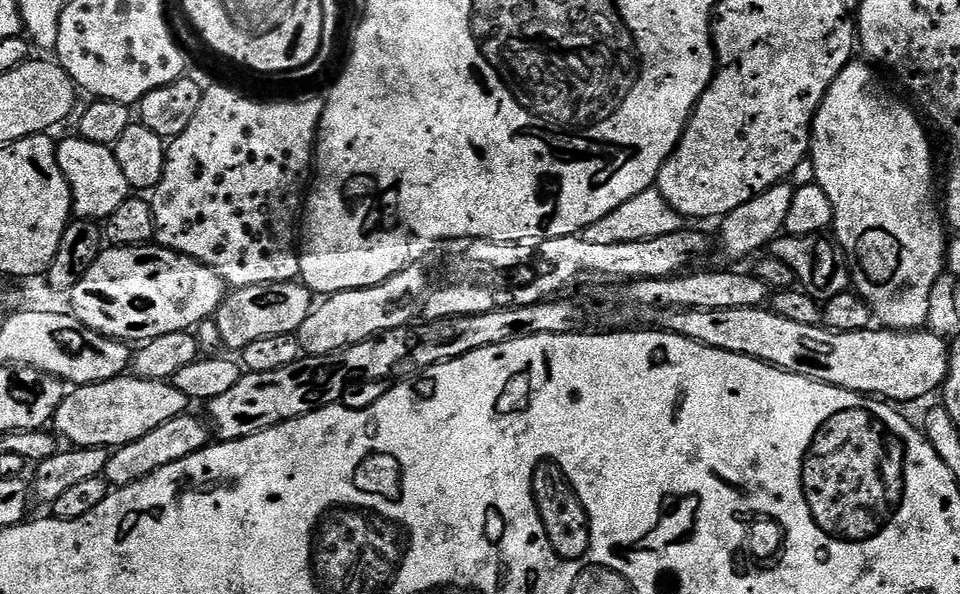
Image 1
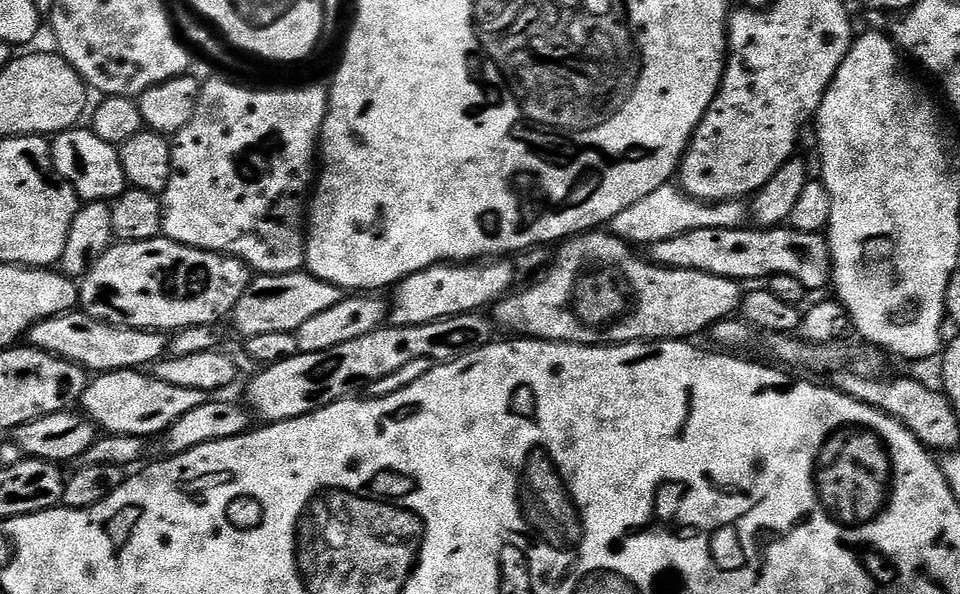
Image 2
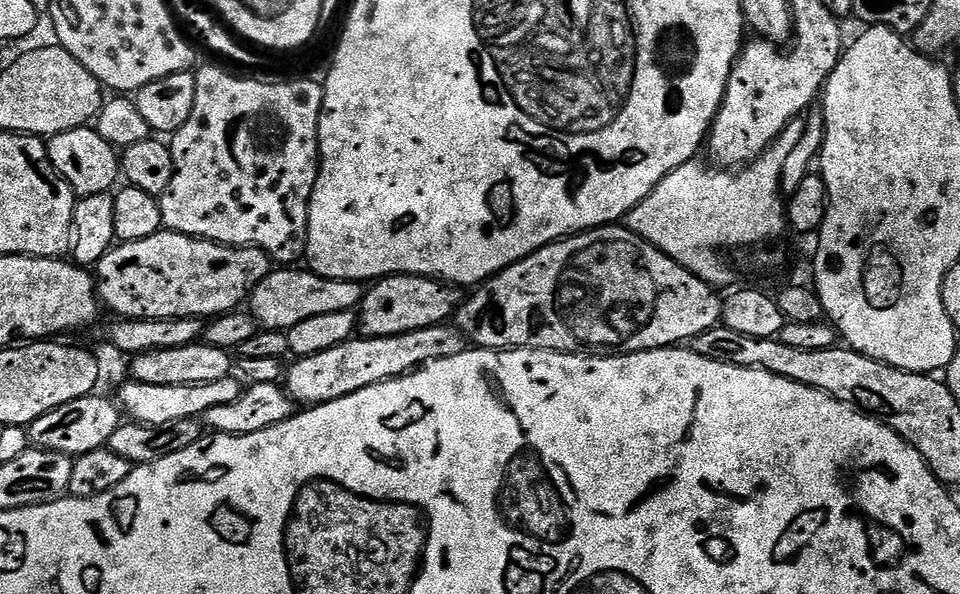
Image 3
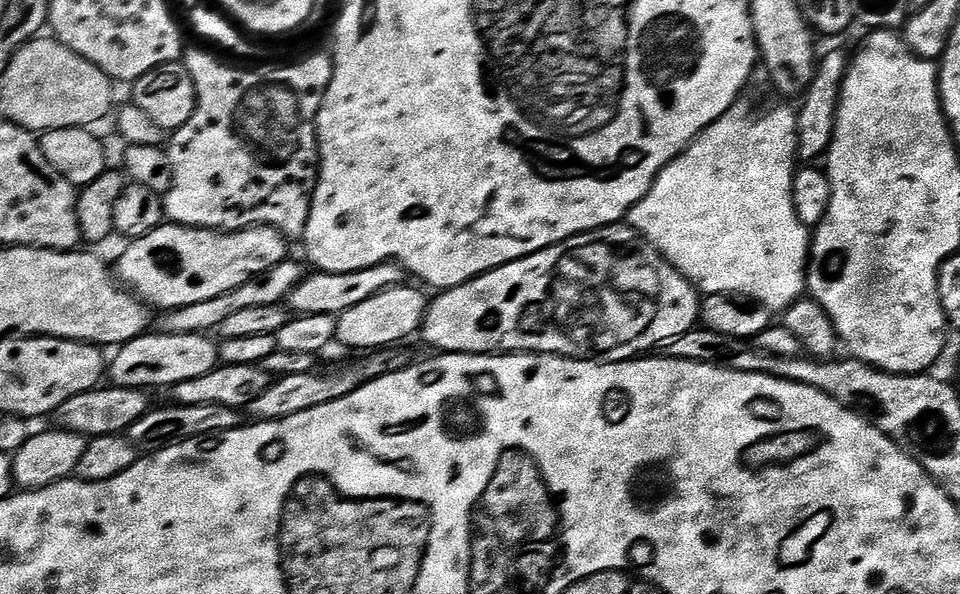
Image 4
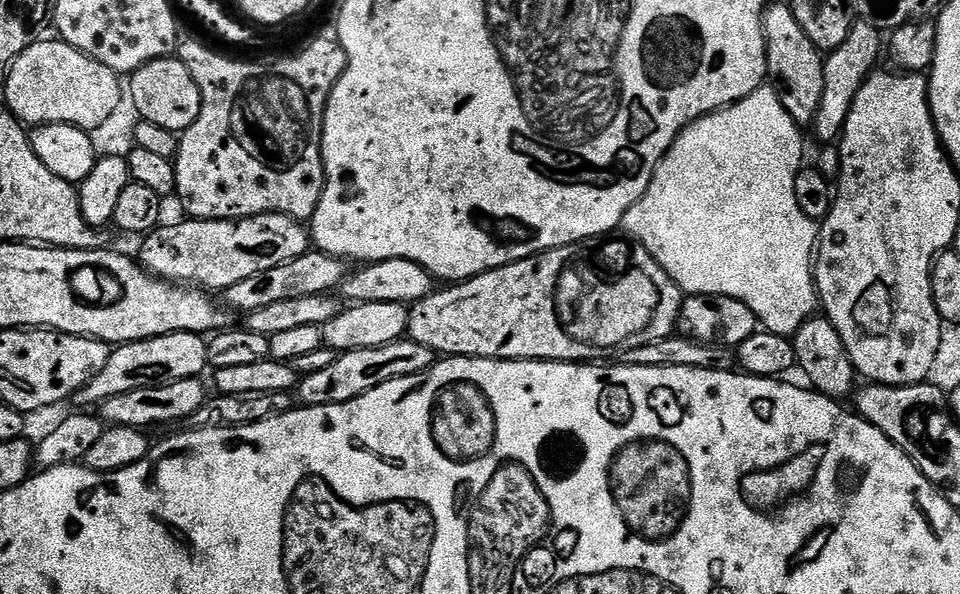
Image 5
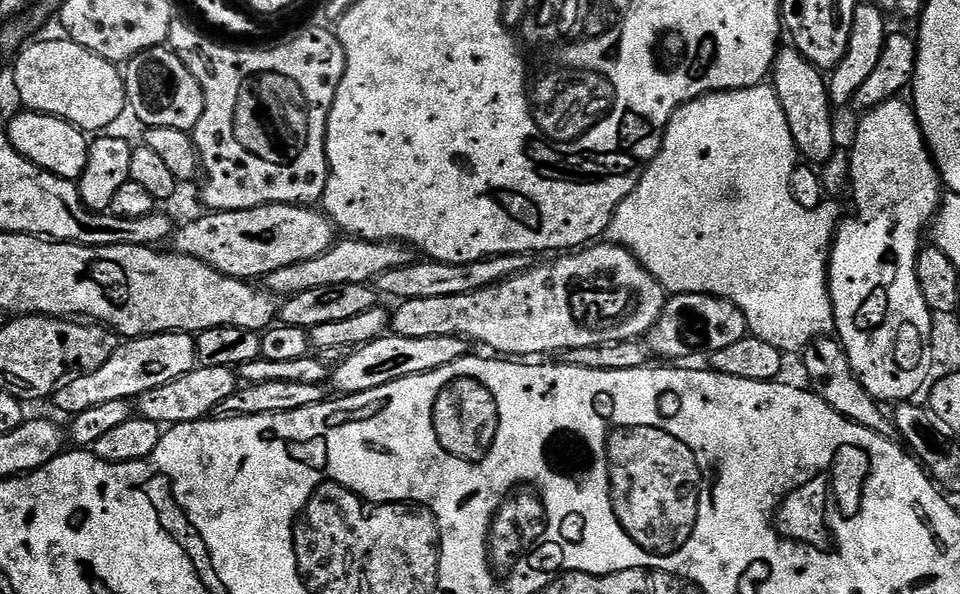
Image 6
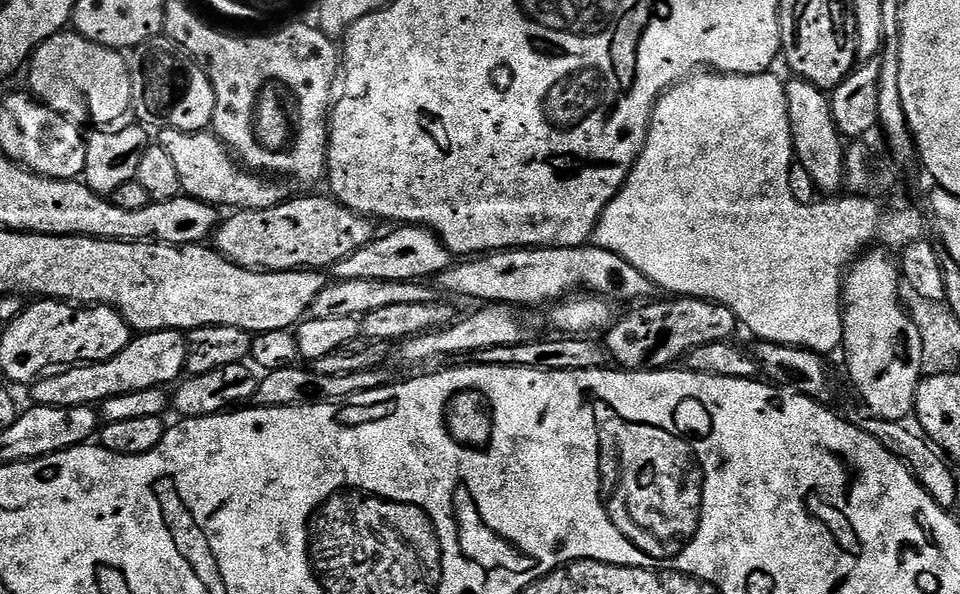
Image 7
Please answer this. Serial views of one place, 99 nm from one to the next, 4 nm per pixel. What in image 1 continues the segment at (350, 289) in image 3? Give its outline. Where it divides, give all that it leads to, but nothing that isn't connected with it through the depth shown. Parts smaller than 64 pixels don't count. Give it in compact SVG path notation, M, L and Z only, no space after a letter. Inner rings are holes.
M287 280L281 284L259 284L229 291L214 319L225 347L228 350L242 350L250 346L250 342L258 342L258 338L299 333L302 322L306 322L313 307L313 292L303 283Z

